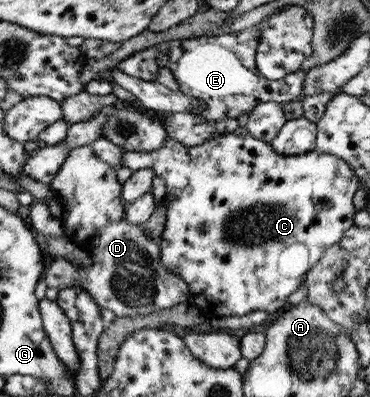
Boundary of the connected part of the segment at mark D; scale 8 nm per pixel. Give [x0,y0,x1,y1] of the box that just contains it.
[36,119,190,317]

